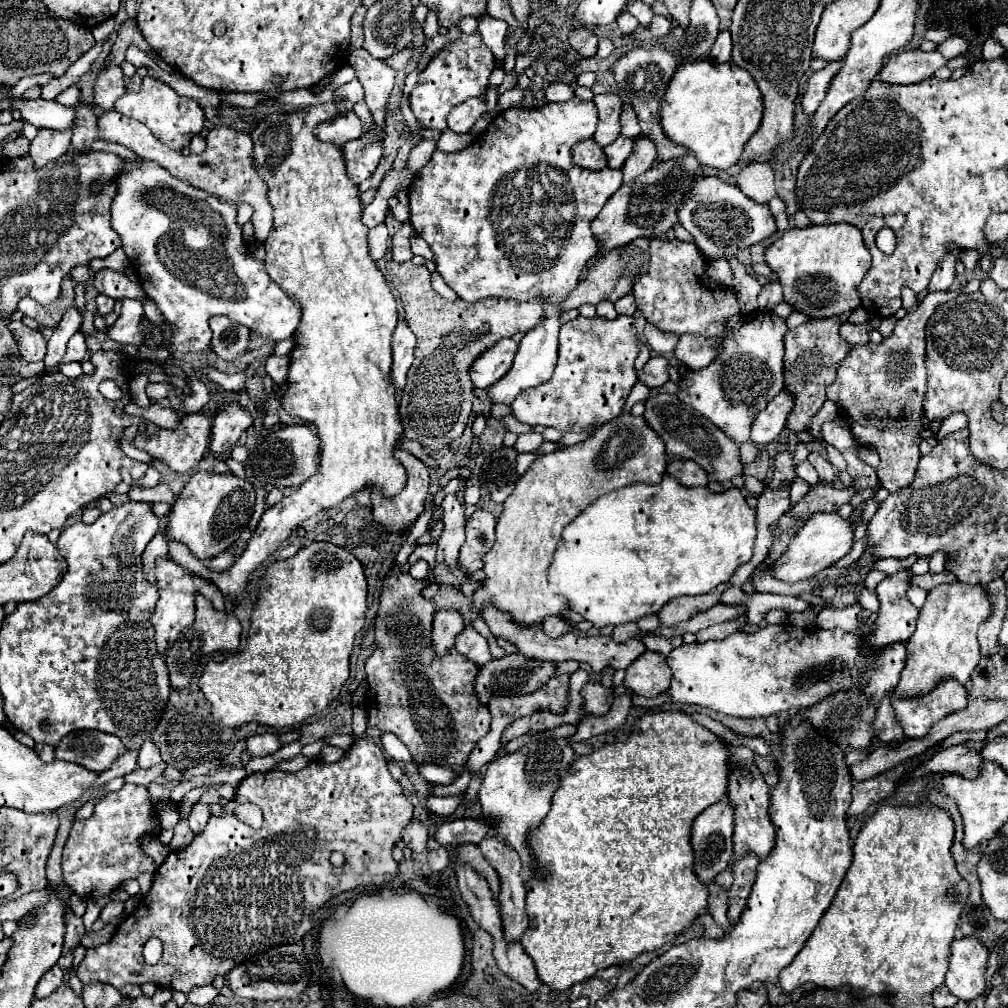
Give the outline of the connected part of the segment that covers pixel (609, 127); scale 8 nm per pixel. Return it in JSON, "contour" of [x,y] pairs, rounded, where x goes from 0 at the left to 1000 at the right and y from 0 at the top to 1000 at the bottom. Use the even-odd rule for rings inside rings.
{"contour":[[[593,93],[589,97],[595,119],[591,127],[591,141],[599,147],[607,143],[615,135],[615,111],[617,111],[617,97],[613,93]]]}

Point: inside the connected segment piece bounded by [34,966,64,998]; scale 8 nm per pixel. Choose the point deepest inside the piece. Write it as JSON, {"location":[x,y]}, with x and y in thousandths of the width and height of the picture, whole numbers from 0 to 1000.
{"location":[52,971]}

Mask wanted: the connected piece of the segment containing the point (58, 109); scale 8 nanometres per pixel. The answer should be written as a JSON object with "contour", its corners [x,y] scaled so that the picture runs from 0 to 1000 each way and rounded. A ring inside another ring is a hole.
{"contour":[[[4,85],[4,99],[10,101],[10,107],[20,109],[22,117],[32,121],[36,127],[63,129],[73,125],[73,107],[62,105],[54,99],[24,99],[12,93],[12,85]]]}

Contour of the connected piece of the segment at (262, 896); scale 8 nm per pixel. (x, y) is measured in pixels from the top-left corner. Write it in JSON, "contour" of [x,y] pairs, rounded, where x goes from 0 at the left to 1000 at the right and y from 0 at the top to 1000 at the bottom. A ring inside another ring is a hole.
{"contour":[[[357,732],[353,738],[347,740],[347,744],[341,746],[341,750],[335,754],[335,756],[329,756],[329,758],[323,758],[319,754],[310,754],[302,764],[298,766],[292,766],[292,768],[286,768],[286,766],[276,766],[276,764],[270,764],[270,766],[254,766],[254,768],[248,768],[246,772],[240,774],[240,778],[236,780],[236,786],[234,786],[234,792],[230,796],[226,796],[222,800],[222,808],[220,810],[208,810],[208,815],[206,819],[202,821],[200,827],[196,827],[192,831],[192,835],[183,841],[183,843],[173,843],[167,853],[157,859],[155,867],[153,867],[153,877],[147,885],[147,891],[143,889],[141,895],[135,897],[133,905],[127,907],[121,917],[115,921],[115,927],[109,931],[109,935],[97,938],[97,940],[89,940],[85,942],[85,948],[77,960],[77,970],[81,972],[81,976],[87,976],[87,974],[105,974],[105,976],[111,976],[113,980],[121,980],[123,976],[143,976],[143,974],[153,974],[157,976],[157,980],[165,980],[165,982],[179,982],[179,984],[188,984],[192,978],[204,978],[204,976],[210,976],[210,972],[214,968],[226,968],[226,964],[236,958],[238,954],[242,954],[244,950],[252,948],[252,946],[258,946],[258,944],[264,944],[266,940],[272,940],[272,938],[278,938],[278,937],[292,937],[296,933],[300,933],[300,929],[310,921],[310,913],[308,909],[321,899],[321,895],[325,895],[327,891],[331,891],[333,887],[337,885],[343,885],[343,883],[349,883],[349,881],[355,881],[355,879],[375,879],[375,877],[383,877],[387,875],[393,867],[395,867],[395,857],[391,855],[389,851],[389,841],[395,833],[399,833],[399,821],[405,817],[405,813],[409,812],[409,798],[405,796],[405,792],[401,790],[399,786],[399,780],[395,774],[391,774],[383,762],[383,752],[381,752],[381,746],[377,744],[377,740],[369,734],[369,732]],[[242,796],[250,796],[250,798],[256,798],[262,806],[262,819],[258,823],[250,823],[248,819],[240,817],[238,813],[234,813],[230,810],[232,802],[236,798],[242,798]],[[335,843],[343,849],[343,857],[339,861],[333,861],[327,857],[327,847]],[[147,931],[157,931],[163,938],[163,944],[161,944],[161,952],[155,956],[155,958],[149,958],[143,954],[141,950],[141,940],[143,937],[147,935]]]}

